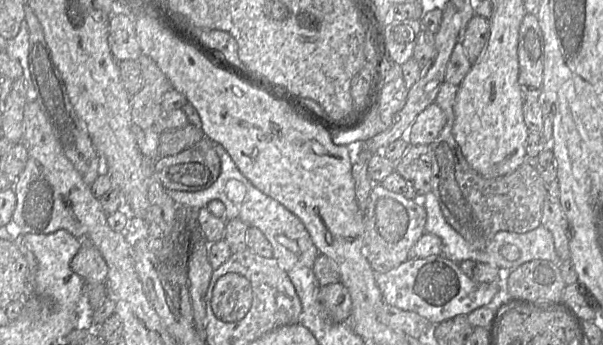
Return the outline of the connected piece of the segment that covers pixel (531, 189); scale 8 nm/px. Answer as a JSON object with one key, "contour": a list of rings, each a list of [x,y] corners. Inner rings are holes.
{"contour":[[[444,82],[435,103],[443,110],[447,123],[429,145],[432,158],[431,192],[436,196],[448,224],[475,249],[485,249],[499,231],[526,233],[541,225],[542,210],[549,197],[547,183],[535,166],[523,163],[514,172],[485,178],[470,167],[453,134],[453,105],[459,85]]]}

